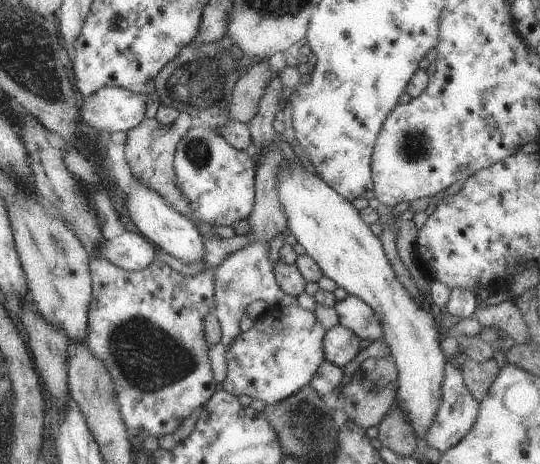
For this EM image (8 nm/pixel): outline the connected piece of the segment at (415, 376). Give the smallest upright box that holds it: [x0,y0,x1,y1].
[277,163,445,438]

